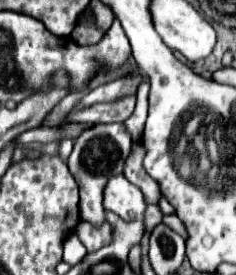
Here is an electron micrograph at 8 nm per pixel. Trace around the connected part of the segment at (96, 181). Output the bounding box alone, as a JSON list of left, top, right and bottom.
[68,124,132,226]

